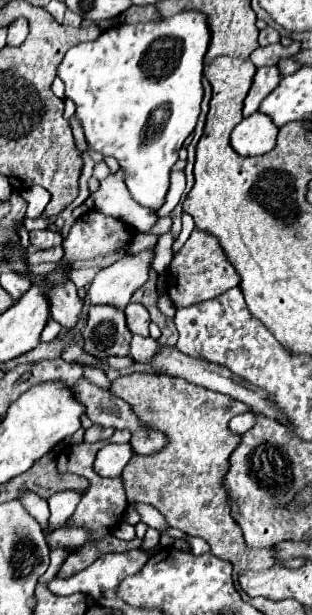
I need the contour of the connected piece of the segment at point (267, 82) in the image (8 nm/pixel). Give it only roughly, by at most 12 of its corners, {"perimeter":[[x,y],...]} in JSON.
{"perimeter":[[277,66],[257,68],[245,98],[243,116],[257,112],[261,100],[279,84]]}

